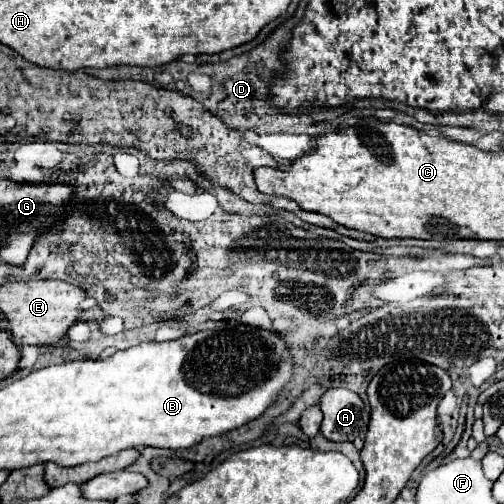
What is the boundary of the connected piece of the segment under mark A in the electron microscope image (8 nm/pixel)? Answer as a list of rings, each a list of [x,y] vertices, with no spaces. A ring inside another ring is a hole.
[[[328,389],[320,399],[324,421],[322,435],[328,441],[354,441],[366,435],[370,407],[350,389]]]

